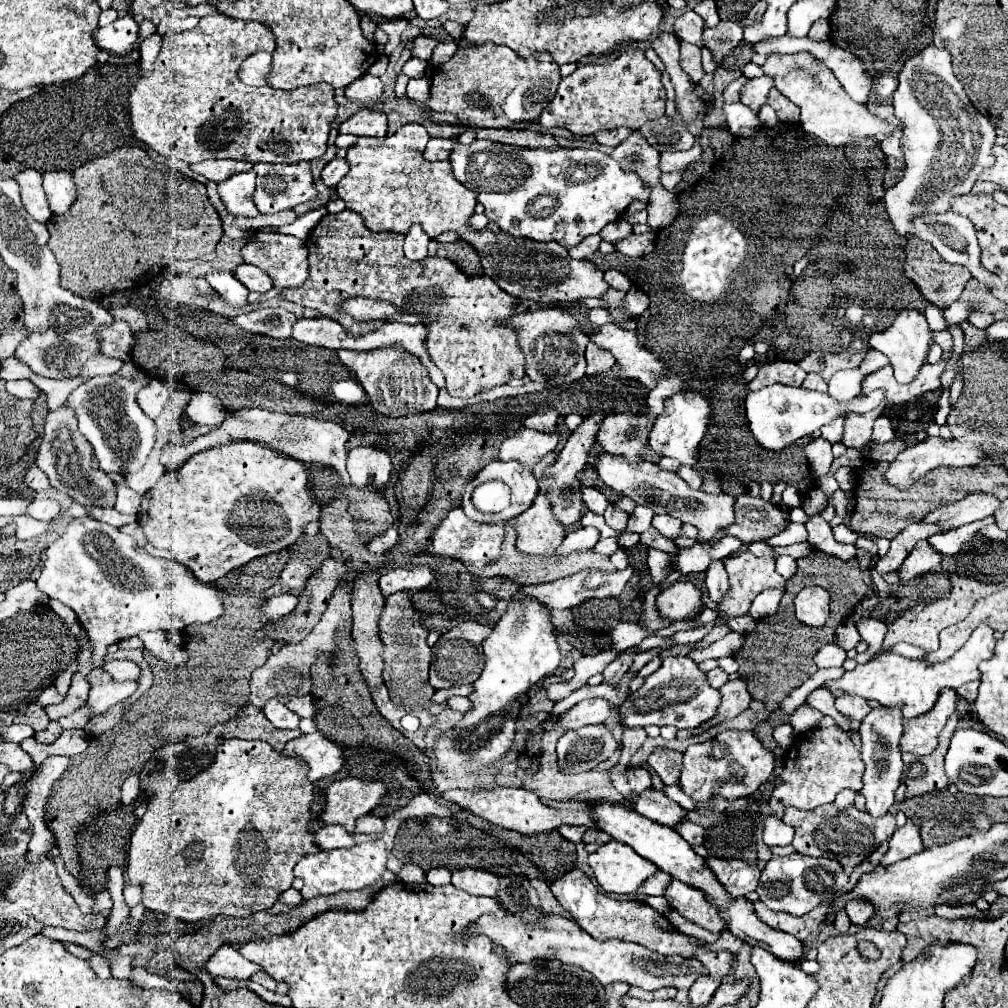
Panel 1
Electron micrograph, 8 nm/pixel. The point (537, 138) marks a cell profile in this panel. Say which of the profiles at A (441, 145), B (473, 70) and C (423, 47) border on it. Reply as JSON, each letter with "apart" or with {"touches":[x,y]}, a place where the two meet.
{"A":"apart","B":{"touches":[492,127]},"C":"apart"}

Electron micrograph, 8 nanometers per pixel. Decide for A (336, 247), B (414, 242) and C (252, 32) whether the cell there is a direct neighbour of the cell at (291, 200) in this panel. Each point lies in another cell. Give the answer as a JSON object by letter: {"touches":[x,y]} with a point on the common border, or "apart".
{"A":"apart","B":"apart","C":{"touches":[279,162]}}

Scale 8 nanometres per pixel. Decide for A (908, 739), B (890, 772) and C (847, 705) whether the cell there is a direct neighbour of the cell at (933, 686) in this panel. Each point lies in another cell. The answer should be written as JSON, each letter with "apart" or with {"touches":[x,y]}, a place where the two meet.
{"A":{"touches":[932,706]},"B":{"touches":[894,707]},"C":{"touches":[853,694]}}

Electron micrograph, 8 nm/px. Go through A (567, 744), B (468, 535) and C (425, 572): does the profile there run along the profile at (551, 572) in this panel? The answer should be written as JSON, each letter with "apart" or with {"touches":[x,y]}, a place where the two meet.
{"A":"apart","B":{"touches":[498,556]},"C":"apart"}

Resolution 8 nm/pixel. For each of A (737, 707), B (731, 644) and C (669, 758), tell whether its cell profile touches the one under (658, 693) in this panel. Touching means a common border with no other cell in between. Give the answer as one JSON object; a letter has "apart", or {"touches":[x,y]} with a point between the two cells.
{"A":{"touches":[716,708]},"B":{"touches":[692,658]},"C":"apart"}

